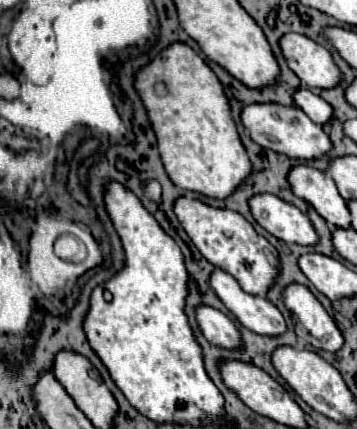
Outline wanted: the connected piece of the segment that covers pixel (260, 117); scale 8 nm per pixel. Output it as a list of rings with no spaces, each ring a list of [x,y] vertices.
[[[251,103],[241,111],[241,123],[257,145],[295,159],[321,157],[331,149],[331,141],[323,133],[321,125],[313,123],[299,107],[287,107],[279,103]]]

